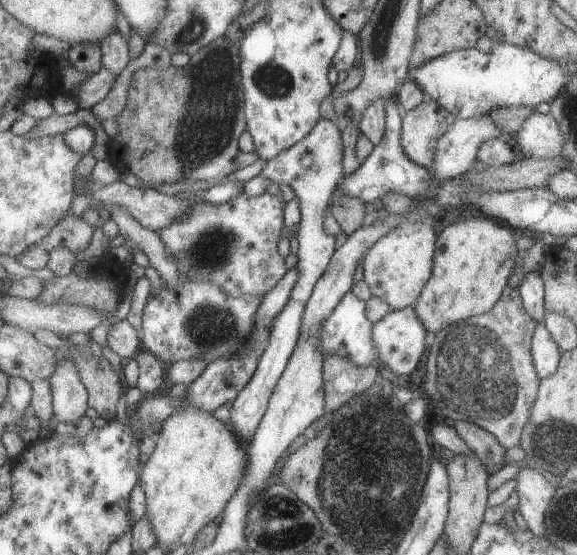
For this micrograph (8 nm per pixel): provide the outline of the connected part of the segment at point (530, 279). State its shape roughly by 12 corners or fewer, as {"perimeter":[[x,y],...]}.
{"perimeter":[[540,273],[525,274],[519,284],[523,308],[536,323],[547,314]]}

